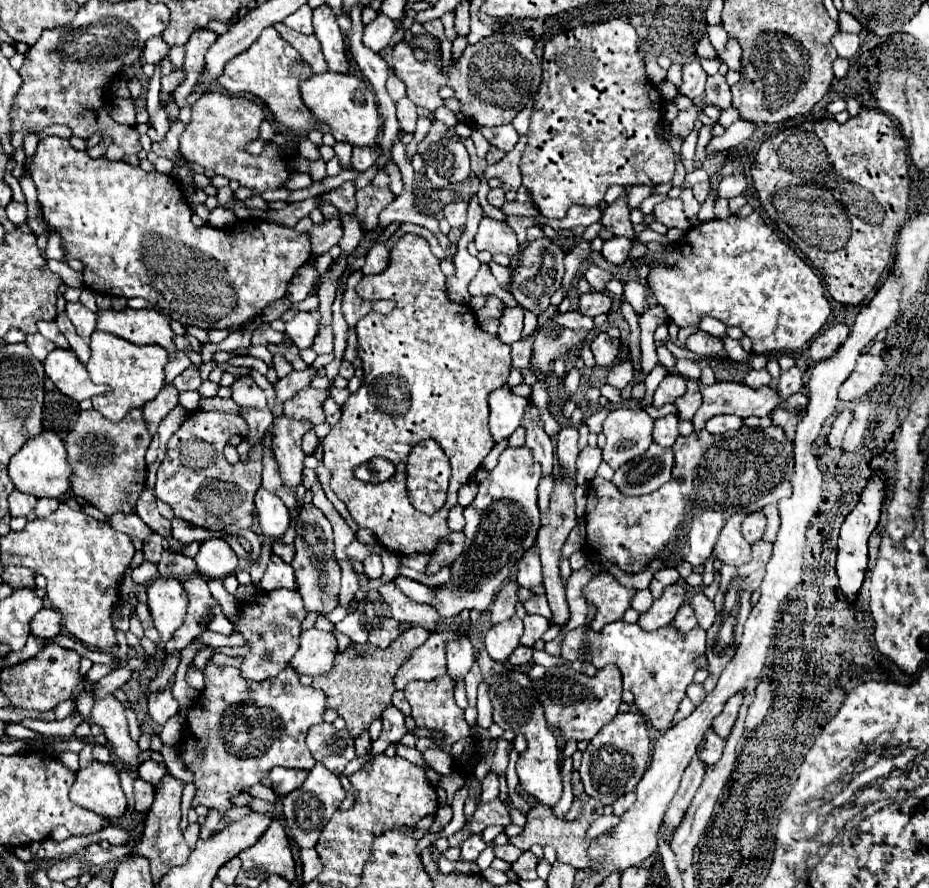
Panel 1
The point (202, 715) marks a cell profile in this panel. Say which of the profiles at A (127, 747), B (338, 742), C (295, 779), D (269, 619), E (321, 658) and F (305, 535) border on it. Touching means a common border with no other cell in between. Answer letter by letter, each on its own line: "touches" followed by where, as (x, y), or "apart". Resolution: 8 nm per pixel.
A: apart
B: touches (306, 743)
C: touches (287, 767)
D: touches (260, 681)
E: touches (293, 670)
F: apart

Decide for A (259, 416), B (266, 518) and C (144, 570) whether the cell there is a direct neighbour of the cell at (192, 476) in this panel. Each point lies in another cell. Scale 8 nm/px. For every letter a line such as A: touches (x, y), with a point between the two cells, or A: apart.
A: touches (247, 425)
B: touches (254, 504)
C: apart

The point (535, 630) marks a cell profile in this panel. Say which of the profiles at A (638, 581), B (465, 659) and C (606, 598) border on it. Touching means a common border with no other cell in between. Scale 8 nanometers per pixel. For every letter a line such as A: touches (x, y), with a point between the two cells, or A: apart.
A: apart
B: apart
C: apart

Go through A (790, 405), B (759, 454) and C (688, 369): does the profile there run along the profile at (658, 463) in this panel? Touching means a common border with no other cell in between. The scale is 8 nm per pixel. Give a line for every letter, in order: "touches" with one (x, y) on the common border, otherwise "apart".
A: apart
B: touches (652, 491)
C: apart

